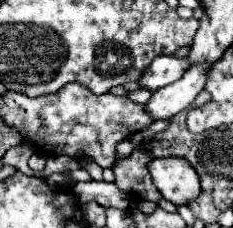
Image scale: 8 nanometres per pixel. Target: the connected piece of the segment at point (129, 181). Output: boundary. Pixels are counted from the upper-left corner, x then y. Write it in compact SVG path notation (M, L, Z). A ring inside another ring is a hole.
M153 138L143 140L139 146L133 148L133 152L125 158L119 158L113 166L115 174L115 186L129 194L135 200L151 200L159 202L161 194L155 188L151 174L147 170L147 164L153 160L153 154L149 154L149 142Z

